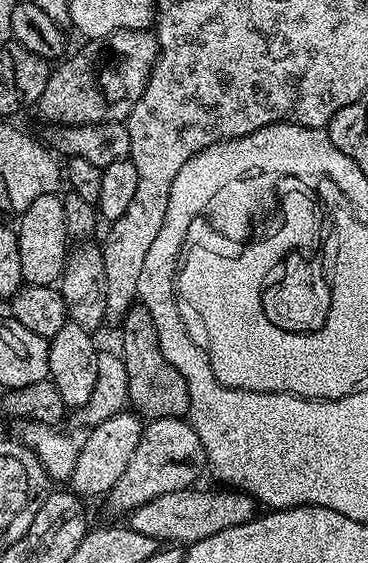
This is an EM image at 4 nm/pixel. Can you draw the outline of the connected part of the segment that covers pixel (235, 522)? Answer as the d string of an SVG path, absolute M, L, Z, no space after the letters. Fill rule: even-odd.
M192 486L177 490L173 494L161 494L161 498L153 498L148 504L142 504L130 513L130 528L137 534L145 534L157 542L171 540L167 542L190 546L213 534L221 534L221 530L226 528L248 524L257 515L255 497L242 490L198 492L197 489L198 487Z

